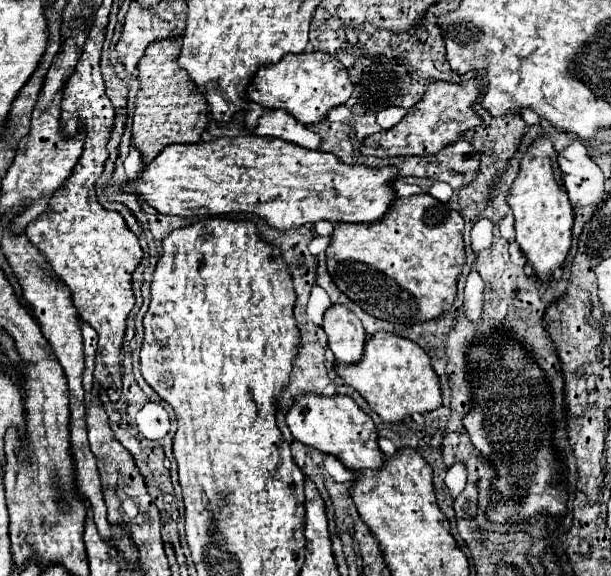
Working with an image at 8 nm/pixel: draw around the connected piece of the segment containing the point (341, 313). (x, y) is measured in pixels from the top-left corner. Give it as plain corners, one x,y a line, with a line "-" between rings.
333,305
325,313
323,331
329,337
329,349
343,365
355,365
363,357
365,331
361,321
343,305

